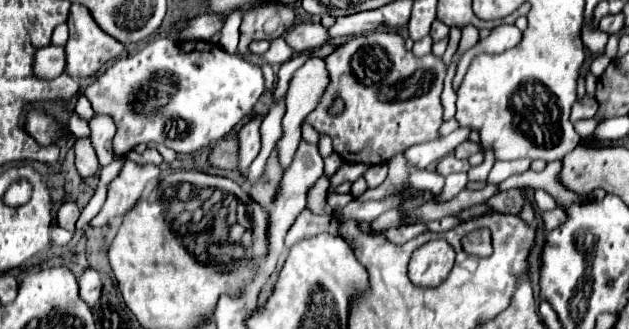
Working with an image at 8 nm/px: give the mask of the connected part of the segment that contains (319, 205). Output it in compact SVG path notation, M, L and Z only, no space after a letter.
M323 175L309 190L307 208L318 215L332 216L333 209L326 203L326 192L330 186L330 179Z

